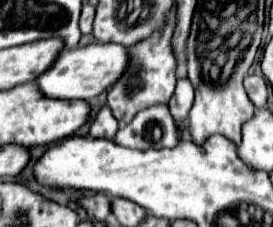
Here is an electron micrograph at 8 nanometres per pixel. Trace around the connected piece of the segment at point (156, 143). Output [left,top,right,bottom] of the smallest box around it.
[115,106,179,150]

